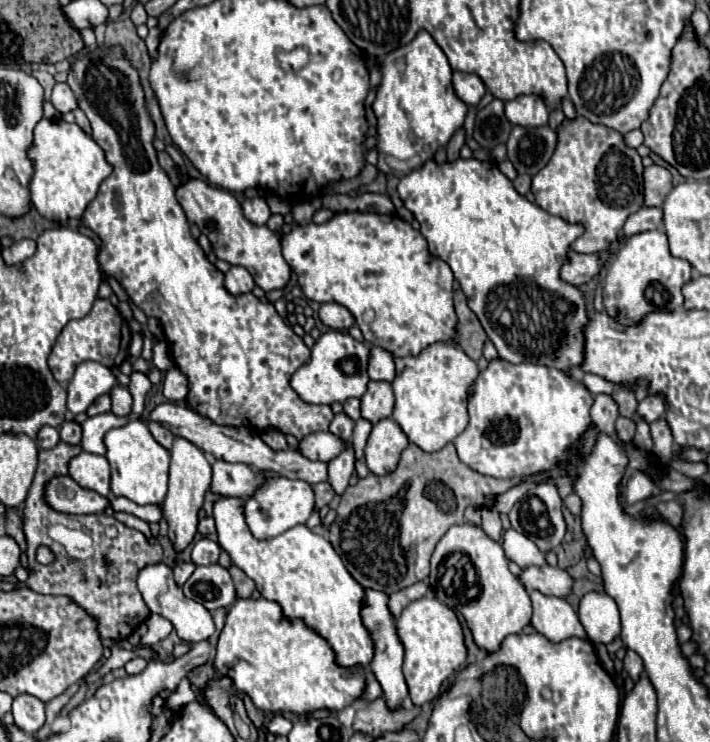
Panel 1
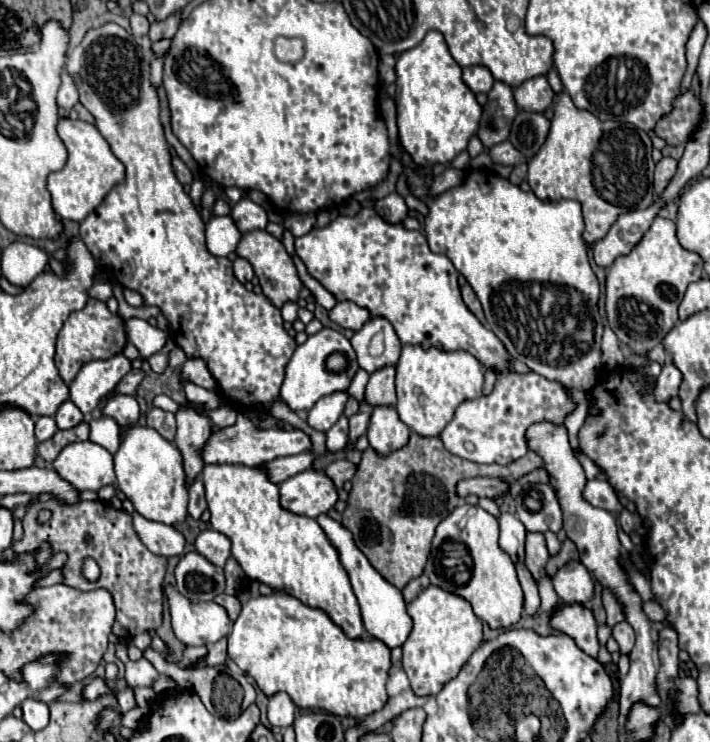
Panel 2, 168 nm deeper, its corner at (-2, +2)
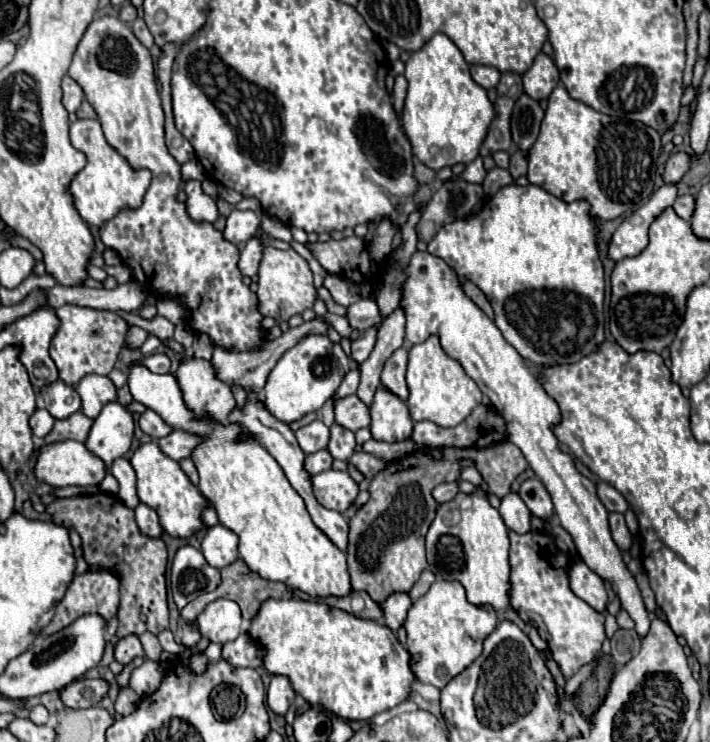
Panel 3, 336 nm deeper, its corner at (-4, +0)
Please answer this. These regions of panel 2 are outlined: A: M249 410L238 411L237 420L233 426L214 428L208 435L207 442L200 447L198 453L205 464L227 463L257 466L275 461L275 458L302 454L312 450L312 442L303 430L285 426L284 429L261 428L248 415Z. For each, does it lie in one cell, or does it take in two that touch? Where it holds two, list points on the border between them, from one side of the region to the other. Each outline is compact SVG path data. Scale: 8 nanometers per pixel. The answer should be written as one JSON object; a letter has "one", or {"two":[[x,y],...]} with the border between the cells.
{"A":"one"}

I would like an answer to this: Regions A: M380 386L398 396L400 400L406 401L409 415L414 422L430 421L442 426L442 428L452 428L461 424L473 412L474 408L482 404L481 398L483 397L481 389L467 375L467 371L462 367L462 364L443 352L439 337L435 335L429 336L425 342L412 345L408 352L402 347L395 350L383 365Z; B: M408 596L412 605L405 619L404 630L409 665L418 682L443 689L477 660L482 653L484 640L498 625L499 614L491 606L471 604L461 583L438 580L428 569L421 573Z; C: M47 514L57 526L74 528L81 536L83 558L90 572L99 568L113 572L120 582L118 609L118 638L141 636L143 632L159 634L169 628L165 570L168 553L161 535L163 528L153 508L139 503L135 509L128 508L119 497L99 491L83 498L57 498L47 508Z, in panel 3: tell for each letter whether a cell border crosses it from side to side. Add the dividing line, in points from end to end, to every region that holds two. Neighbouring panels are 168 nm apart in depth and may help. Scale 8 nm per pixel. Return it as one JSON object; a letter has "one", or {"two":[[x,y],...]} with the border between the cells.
{"A":{"two":[[408,352],[405,369],[405,383],[408,390],[407,400]]},"B":{"two":[[436,580],[423,595],[420,595],[412,602]]},"C":{"two":[[134,509],[133,515],[139,530],[144,535],[160,539]]}}

